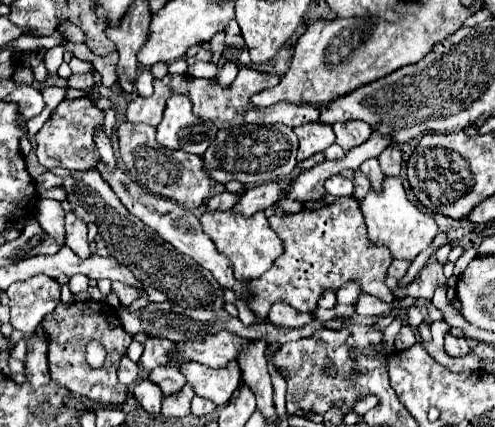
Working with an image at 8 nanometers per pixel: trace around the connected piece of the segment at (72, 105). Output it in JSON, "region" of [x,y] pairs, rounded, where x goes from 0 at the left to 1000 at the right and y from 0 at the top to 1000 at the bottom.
{"region":[[[182,230],[133,234],[133,262],[113,258],[105,276],[73,309],[73,361],[77,379],[101,398],[109,389],[141,393],[141,398],[178,398],[194,389],[198,351],[190,342],[190,309],[210,290],[210,262],[198,258]]]}

